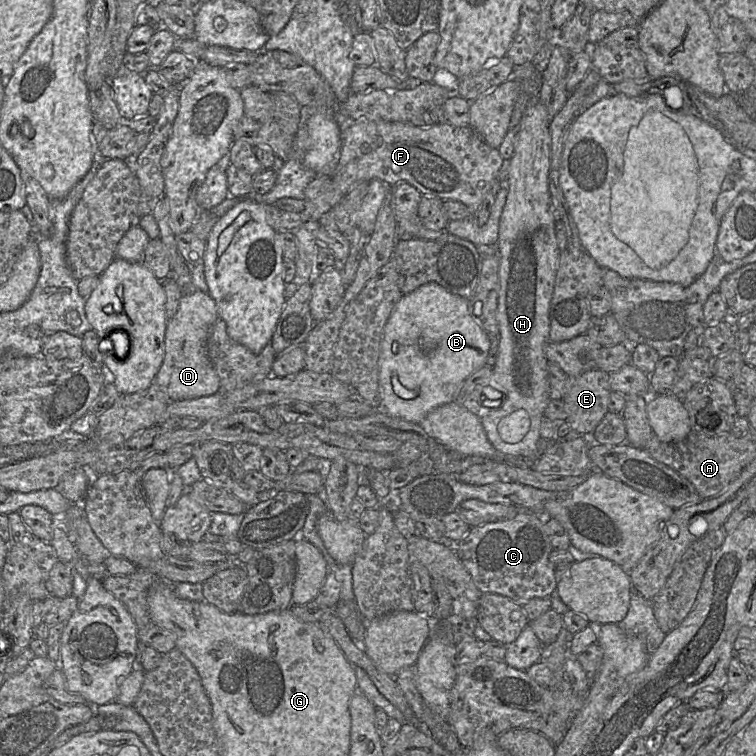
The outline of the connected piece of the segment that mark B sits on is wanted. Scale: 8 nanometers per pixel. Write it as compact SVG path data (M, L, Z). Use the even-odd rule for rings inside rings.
M435 282L426 283L402 295L385 324L380 343L378 381L381 410L392 417L421 423L430 411L455 400L461 384L486 365L489 347L487 333L475 321L475 315L469 313L469 299L450 293ZM423 339L434 341L435 348L431 352L422 351Z

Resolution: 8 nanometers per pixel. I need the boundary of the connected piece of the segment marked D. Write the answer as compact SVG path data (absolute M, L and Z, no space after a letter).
M186 290L175 315L168 320L165 331L165 356L154 383L172 400L214 395L220 391L219 377L207 352L207 340L219 315L209 293Z

